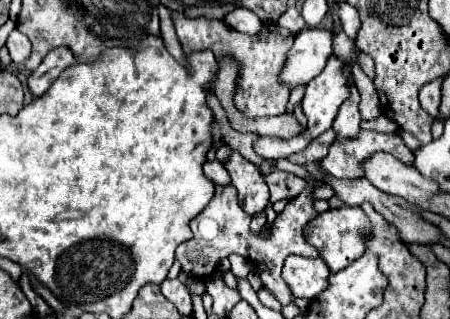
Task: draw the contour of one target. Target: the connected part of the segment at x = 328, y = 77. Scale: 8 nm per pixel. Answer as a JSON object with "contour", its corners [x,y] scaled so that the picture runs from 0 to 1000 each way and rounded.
{"contour":[[[740,169],[731,176],[722,219],[682,263],[669,332],[682,364],[687,420],[678,420],[673,439],[704,433],[731,408],[753,332],[776,307],[776,232],[767,226],[767,207],[776,201]]]}

